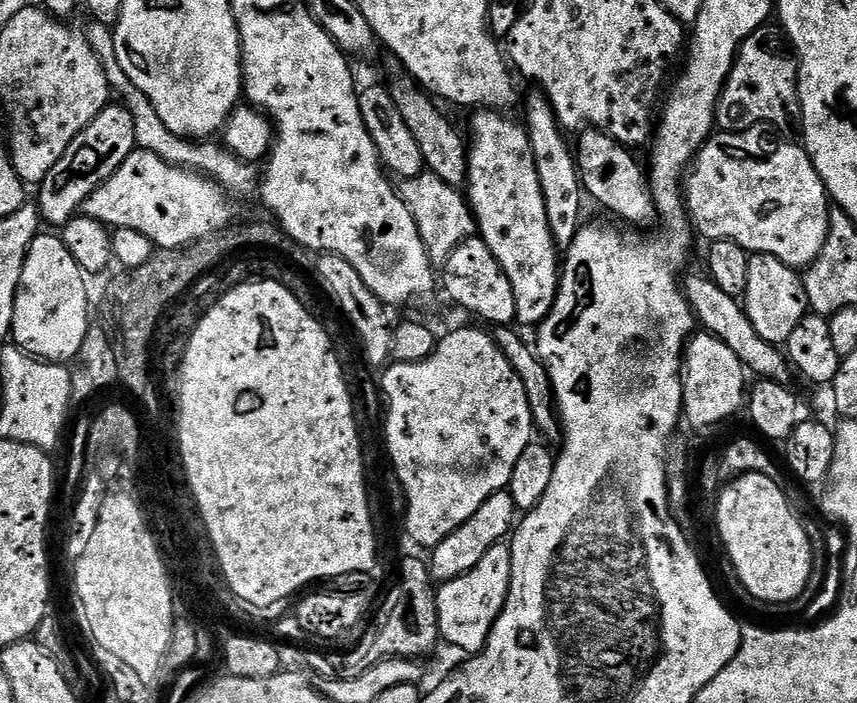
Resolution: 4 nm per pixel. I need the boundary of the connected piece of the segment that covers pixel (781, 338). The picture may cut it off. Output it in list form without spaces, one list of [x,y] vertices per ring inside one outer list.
[[[761,252],[749,255],[750,274],[746,278],[746,290],[742,297],[744,311],[748,313],[754,330],[768,344],[787,345],[794,326],[809,315],[808,299],[801,273],[786,262]]]

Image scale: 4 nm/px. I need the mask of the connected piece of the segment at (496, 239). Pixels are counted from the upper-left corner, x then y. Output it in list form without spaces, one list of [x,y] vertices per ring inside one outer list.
[[[480,110],[473,116],[476,117],[472,120],[472,140],[470,136],[468,144],[466,199],[476,215],[479,239],[490,246],[494,258],[498,258],[498,266],[502,266],[506,278],[510,278],[510,287],[514,290],[515,323],[539,326],[550,314],[556,292],[560,289],[562,256],[552,237],[528,129],[523,123],[515,124],[508,114],[500,110]]]

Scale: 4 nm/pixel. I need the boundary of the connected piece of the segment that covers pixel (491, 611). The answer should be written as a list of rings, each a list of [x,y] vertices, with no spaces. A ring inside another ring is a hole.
[[[507,543],[495,544],[490,550],[486,550],[482,562],[478,562],[474,570],[453,580],[443,581],[436,589],[438,622],[443,643],[453,644],[468,652],[464,654],[482,651],[490,638],[494,622],[504,608],[511,581],[512,550]]]

